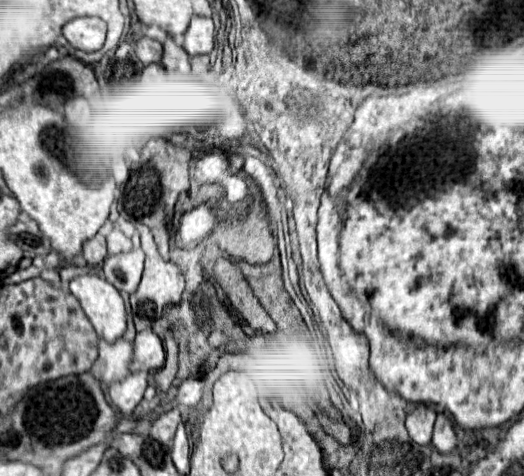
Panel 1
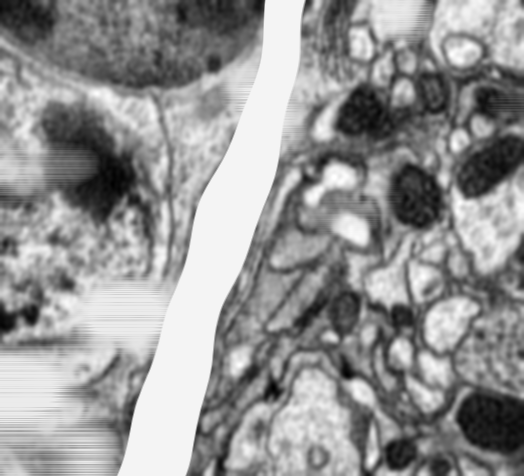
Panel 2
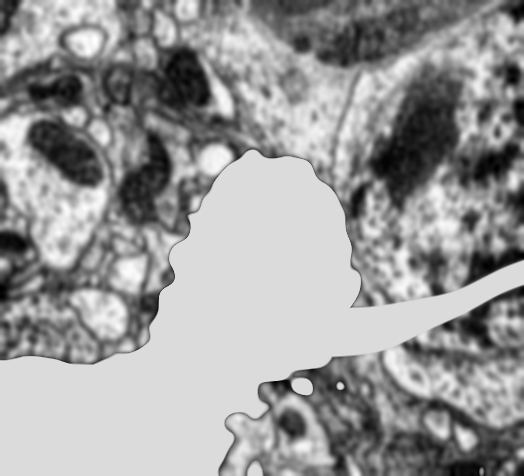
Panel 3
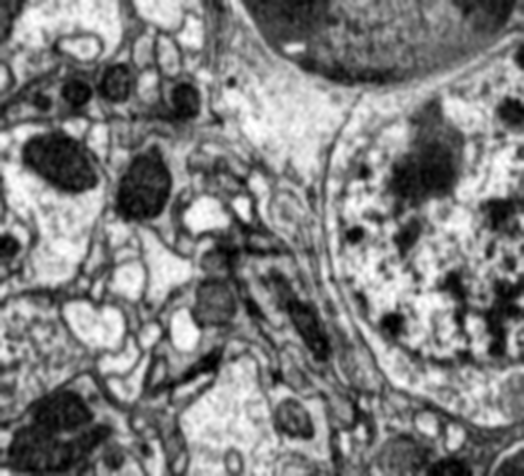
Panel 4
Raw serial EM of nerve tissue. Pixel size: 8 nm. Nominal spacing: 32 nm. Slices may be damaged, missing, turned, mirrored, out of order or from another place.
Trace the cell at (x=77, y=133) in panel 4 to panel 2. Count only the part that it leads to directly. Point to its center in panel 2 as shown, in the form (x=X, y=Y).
(x=481, y=126)

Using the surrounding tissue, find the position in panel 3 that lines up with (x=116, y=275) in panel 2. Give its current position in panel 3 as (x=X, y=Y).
(x=377, y=250)

